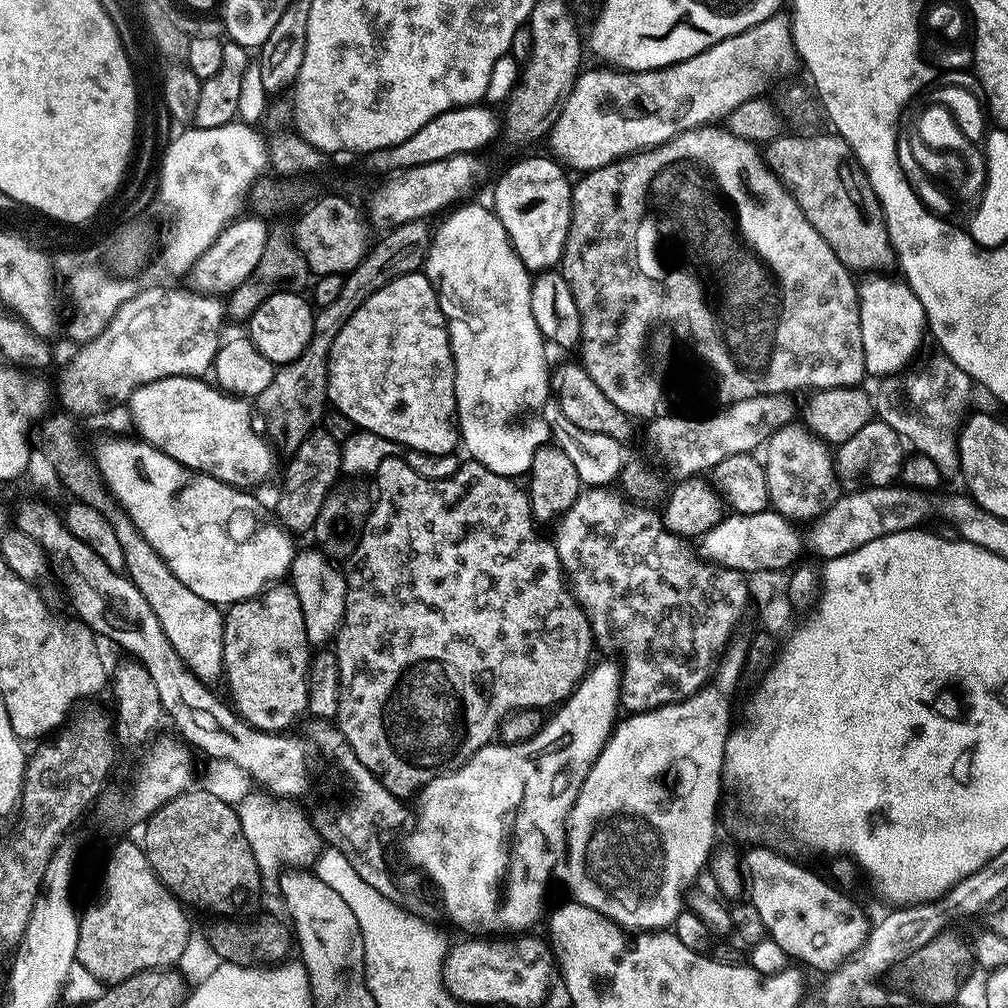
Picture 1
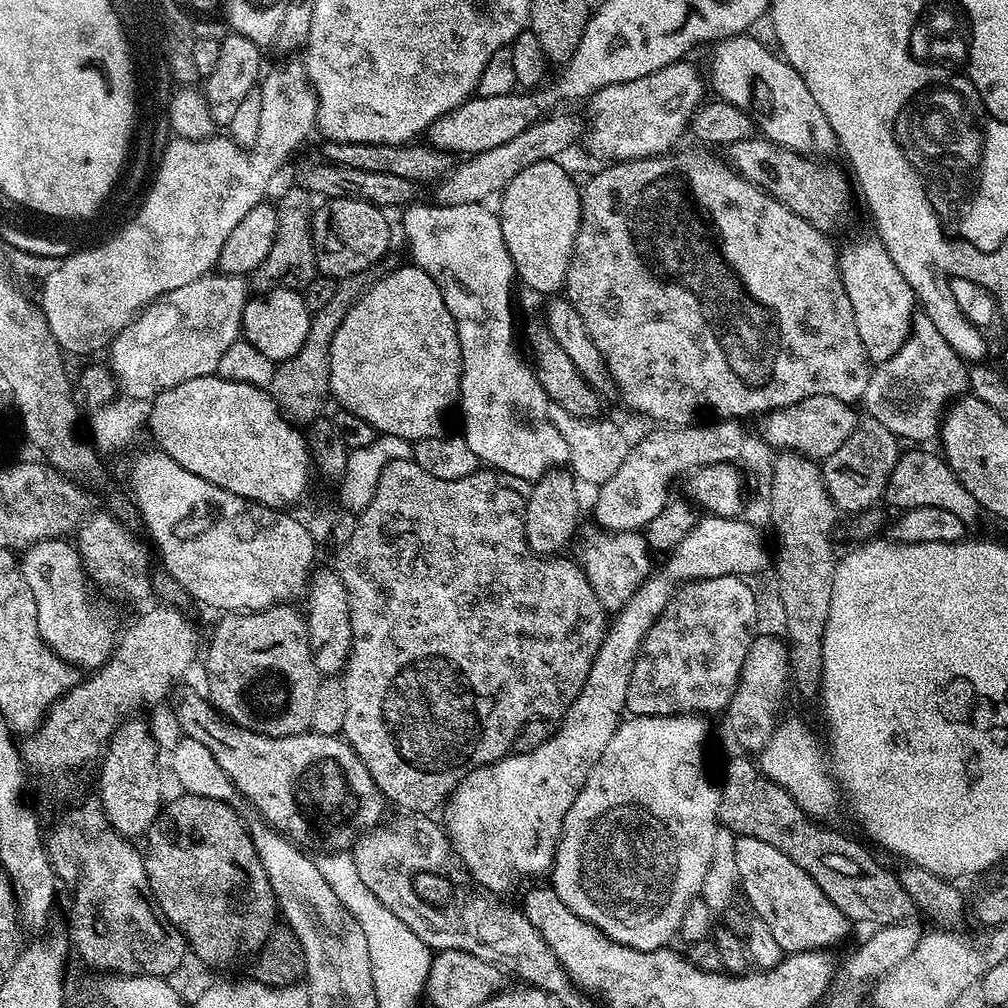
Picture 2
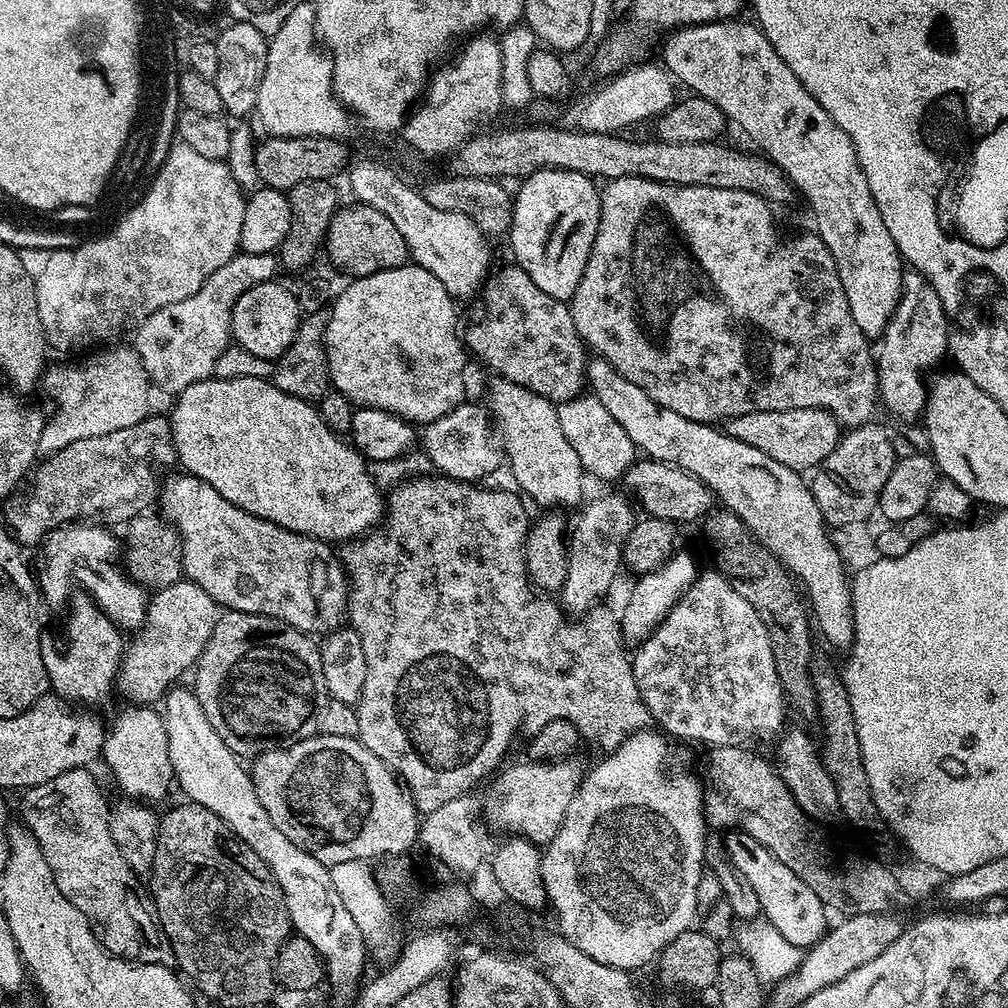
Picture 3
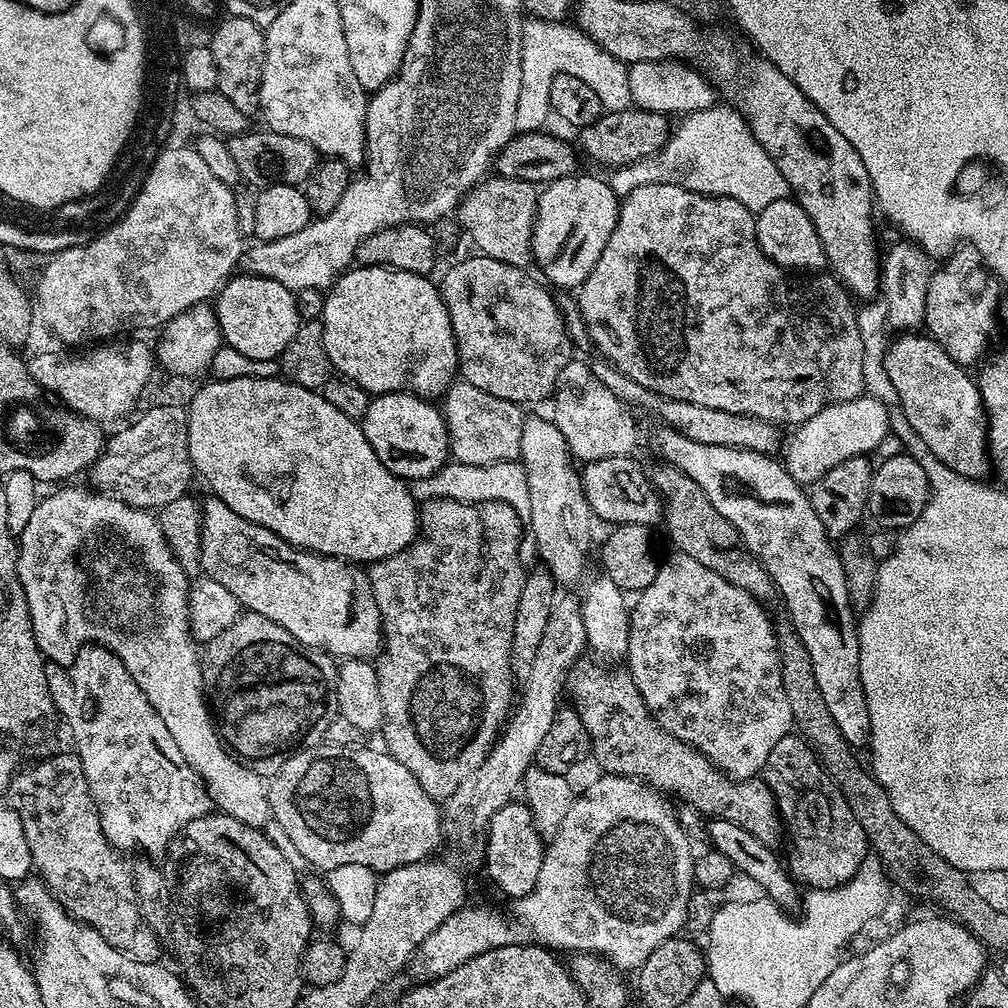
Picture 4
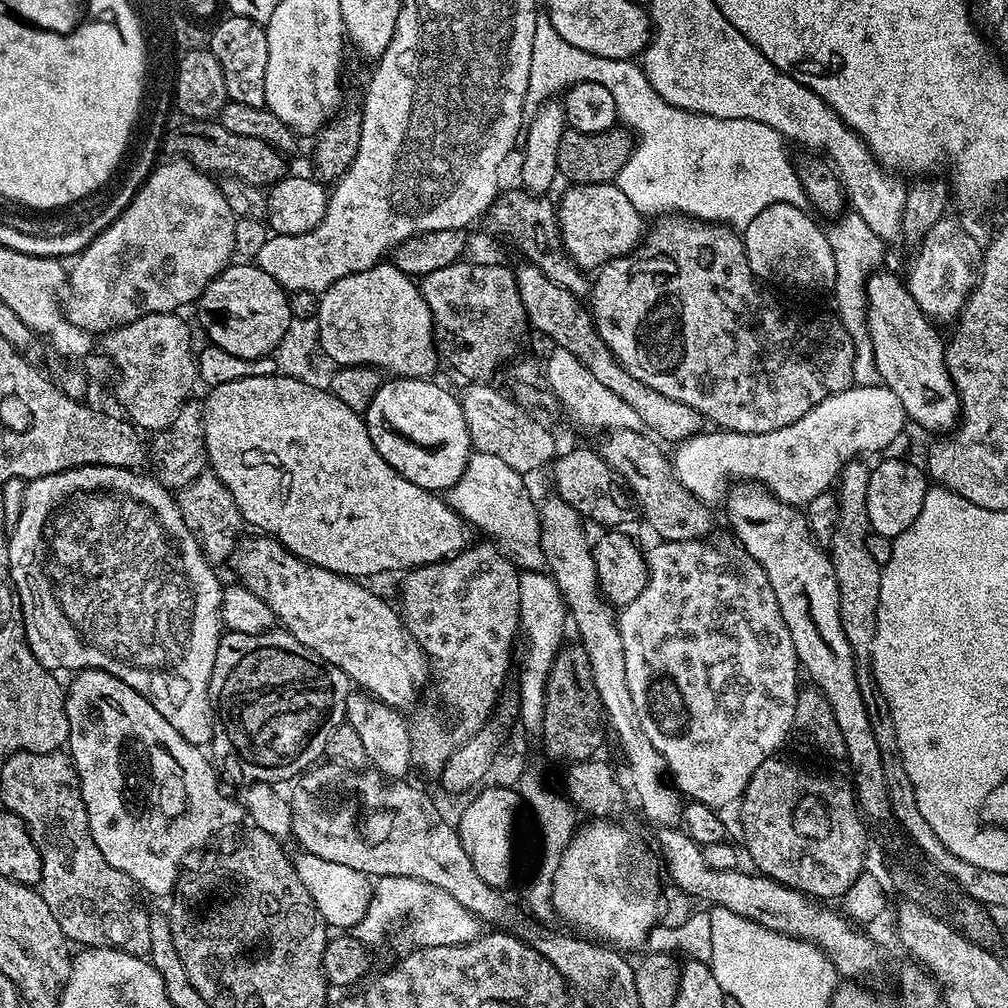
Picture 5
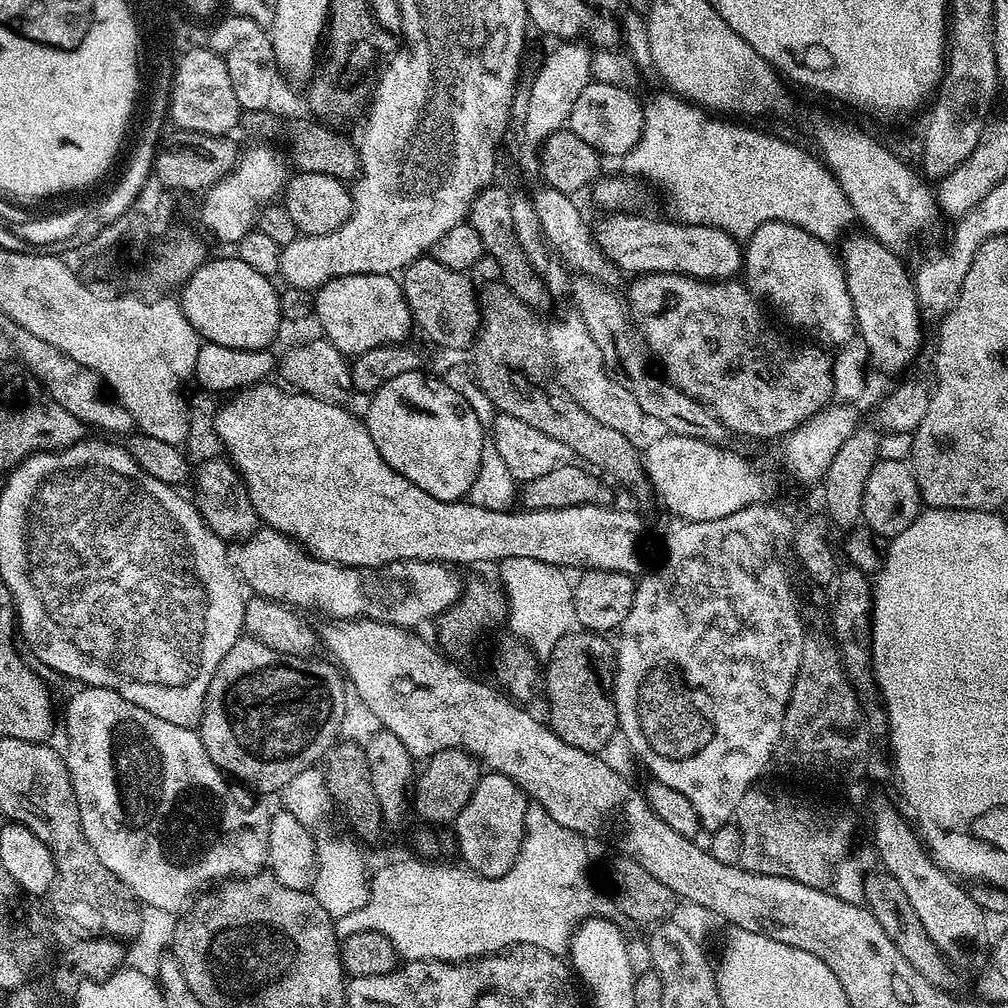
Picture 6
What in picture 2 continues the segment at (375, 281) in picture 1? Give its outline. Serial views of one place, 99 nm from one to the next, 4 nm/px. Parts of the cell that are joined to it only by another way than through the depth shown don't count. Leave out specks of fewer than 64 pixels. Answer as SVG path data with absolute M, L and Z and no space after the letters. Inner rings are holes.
M371 271L359 272L343 277L337 283L330 303L322 306L322 310L312 313L310 330L306 330L306 342L302 342L302 350L294 354L294 358L279 361L276 373L270 385L273 400L280 407L281 412L297 426L307 426L321 415L324 408L324 399L330 396L328 383L330 382L330 346L334 342L334 334L338 334L338 326L342 326L342 318L361 296L372 287L374 276Z

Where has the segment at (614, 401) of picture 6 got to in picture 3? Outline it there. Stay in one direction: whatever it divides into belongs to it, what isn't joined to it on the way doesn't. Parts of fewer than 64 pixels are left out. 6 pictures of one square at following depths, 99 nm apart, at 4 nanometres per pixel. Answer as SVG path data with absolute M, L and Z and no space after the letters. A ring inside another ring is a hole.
M581 394L575 396L573 400L557 407L558 426L562 426L562 434L566 434L566 442L574 446L574 451L578 454L578 462L582 462L585 473L589 477L597 476L600 480L616 481L623 477L631 464L635 464L638 459L638 449L634 442L630 442L630 437L626 435L626 430L618 426L618 421L607 412L606 406L598 402L598 398L591 394Z

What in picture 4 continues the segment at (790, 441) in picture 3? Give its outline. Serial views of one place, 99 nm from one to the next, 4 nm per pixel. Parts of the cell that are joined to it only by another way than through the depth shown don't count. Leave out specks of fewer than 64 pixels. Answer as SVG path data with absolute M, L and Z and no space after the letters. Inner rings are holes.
M600 358L597 361L597 364L591 365L592 373L598 378L598 382L602 382L602 386L606 386L606 390L610 390L610 394L633 409L641 408L642 411L657 416L661 425L673 428L678 434L686 434L686 438L691 438L694 442L706 442L708 446L741 448L763 456L772 456L781 451L781 429L768 420L750 414L730 414L726 410L714 410L714 406L698 406L698 402L666 400L654 390L646 390L646 386L638 386L634 378L626 378L626 374L619 372L607 360Z

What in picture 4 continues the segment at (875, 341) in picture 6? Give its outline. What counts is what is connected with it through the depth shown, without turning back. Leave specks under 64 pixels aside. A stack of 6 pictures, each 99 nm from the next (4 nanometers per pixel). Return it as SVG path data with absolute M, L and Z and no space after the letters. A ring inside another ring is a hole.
M915 331L903 333L904 340L893 339L885 354L886 371L897 390L898 408L904 412L910 426L918 432L919 437L926 442L927 455L933 456L937 465L954 470L971 480L983 481L990 472L990 457L988 455L988 418L984 414L984 403L980 397L980 388L970 375L969 369L963 364L954 362L950 354L937 340L927 334L921 336Z

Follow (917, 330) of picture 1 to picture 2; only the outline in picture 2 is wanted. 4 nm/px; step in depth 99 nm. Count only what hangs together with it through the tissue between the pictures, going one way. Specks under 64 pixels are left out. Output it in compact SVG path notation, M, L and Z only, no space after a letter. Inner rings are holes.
M856 240L848 244L838 252L840 265L840 277L846 286L846 294L850 294L850 302L854 306L854 322L858 326L858 335L862 338L862 346L866 346L866 354L869 361L879 362L889 360L906 342L909 332L912 330L912 317L918 308L916 293L913 292L910 282L894 266L894 258L889 245L880 240Z

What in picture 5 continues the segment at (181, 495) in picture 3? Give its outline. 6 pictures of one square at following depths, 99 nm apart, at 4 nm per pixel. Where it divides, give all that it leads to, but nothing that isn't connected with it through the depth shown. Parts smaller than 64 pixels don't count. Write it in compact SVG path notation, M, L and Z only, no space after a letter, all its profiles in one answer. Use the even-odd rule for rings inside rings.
M267 534L251 535L245 535L232 549L230 565L240 575L237 576L239 583L258 594L258 598L262 598L262 602L270 606L283 631L298 638L302 646L314 650L314 654L318 654L327 664L338 666L338 670L345 672L357 689L390 708L411 709L421 699L419 696L424 683L425 688L429 683L430 665L422 646L418 646L418 642L409 634L401 613L393 605L392 609L382 597L375 596L370 589L363 588L359 579L339 576L337 572L331 572L322 566L307 564L293 552L287 552L277 540Z

